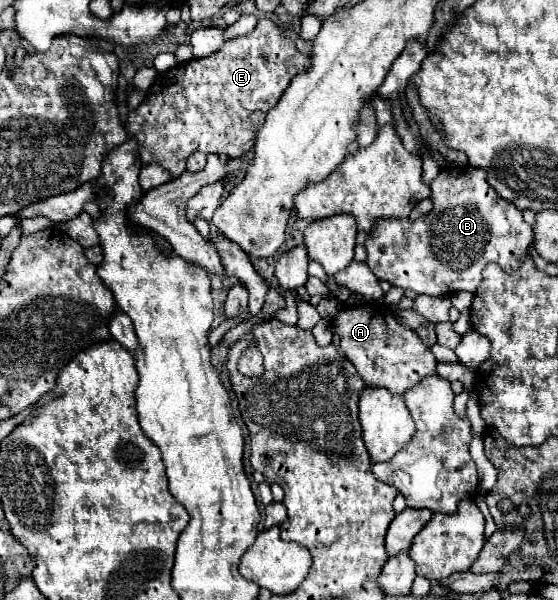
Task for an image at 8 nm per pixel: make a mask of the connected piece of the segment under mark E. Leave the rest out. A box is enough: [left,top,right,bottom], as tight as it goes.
[124,18,308,178]

